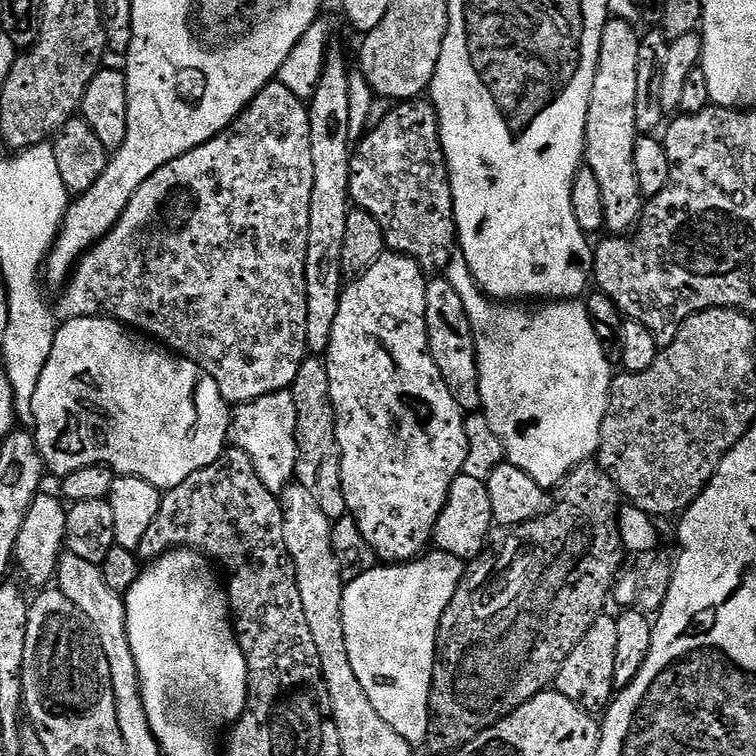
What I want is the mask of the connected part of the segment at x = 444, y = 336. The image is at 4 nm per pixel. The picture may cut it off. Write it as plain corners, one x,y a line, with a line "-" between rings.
447,278
429,279
426,290
426,330
428,331
428,349
442,374
442,382
454,394
454,402
465,414
481,411
482,390
478,374
478,358
474,346
474,334
470,330
470,318
466,318
466,306
462,306
462,298
454,286
450,286

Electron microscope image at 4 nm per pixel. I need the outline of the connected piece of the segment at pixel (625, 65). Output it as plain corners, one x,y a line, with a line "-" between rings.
610,18
602,30
594,90
586,122
584,159
594,170
602,190
604,226
612,234
628,234
640,223
646,198
640,193
638,174
634,174
634,146
637,131
634,102
638,102
638,50
642,39
637,25

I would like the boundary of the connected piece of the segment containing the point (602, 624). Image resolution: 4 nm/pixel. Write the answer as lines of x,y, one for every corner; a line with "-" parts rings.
601,614
594,626
590,626
590,630
582,634
582,642
578,642
574,650
570,650
570,658
566,658
562,670
558,670
554,685
555,691
561,692
563,696
570,698
570,702
593,714
603,713
612,703
617,691
614,682
614,657
618,650
618,626
616,616
608,615

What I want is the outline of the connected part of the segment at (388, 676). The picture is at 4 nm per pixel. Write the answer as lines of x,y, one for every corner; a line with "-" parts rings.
414,559
409,560
407,564
385,563
383,566
366,570
366,574
362,574
358,578
345,583
344,597
342,598
342,626
346,630
346,651
350,653
350,666
354,669
354,675
358,678
358,682
362,682
362,690
366,690
366,694
370,698
370,706
374,706
374,710
378,710
378,718
386,721
397,734
402,734
402,738
406,738
406,742
410,742
413,746
423,745
428,739
428,722
430,719
428,703
432,693
432,675
436,669
436,661
438,659
440,623
442,622
442,614
446,610
446,606
450,606
454,594
462,586
458,569
444,568
439,572
436,568
420,568
420,563
419,559

